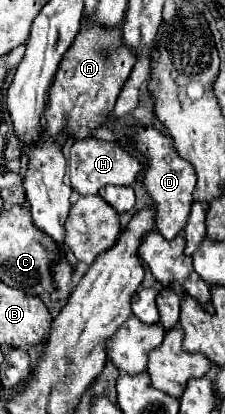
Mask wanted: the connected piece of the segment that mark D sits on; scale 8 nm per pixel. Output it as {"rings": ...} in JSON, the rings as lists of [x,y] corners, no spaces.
{"rings":[[[147,127],[147,129],[139,129],[133,135],[133,139],[137,143],[137,149],[149,157],[149,165],[145,169],[143,183],[147,183],[147,191],[157,207],[157,213],[155,213],[157,231],[167,241],[171,241],[185,229],[185,221],[189,221],[189,207],[193,205],[193,189],[197,183],[195,171],[187,161],[183,161],[179,157],[179,153],[175,153],[175,147],[171,145],[171,139],[165,133],[157,131],[153,127]]]}

